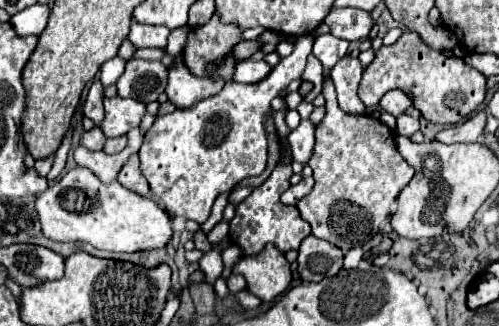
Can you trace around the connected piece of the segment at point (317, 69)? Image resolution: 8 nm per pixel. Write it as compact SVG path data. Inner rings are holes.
M311 53L307 58L307 64L303 72L302 80L310 81L314 87L313 90L304 97L304 101L312 103L312 101L322 92L323 82L323 66L319 60Z

